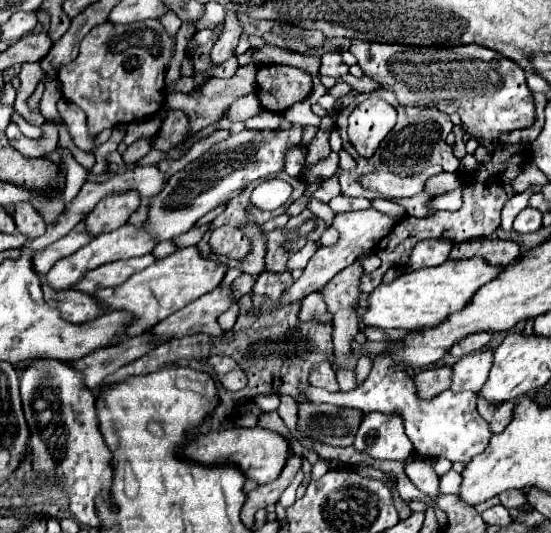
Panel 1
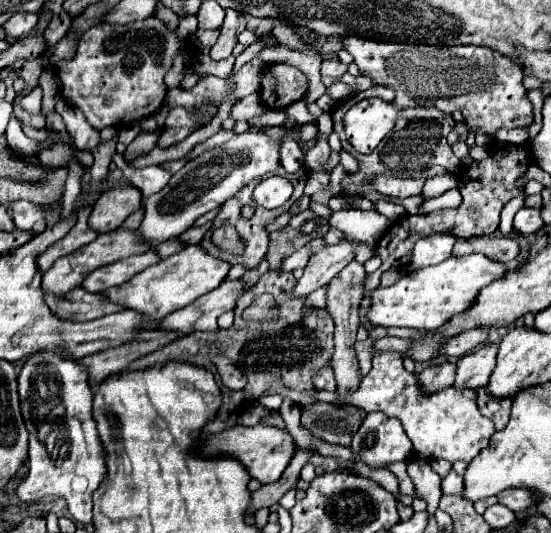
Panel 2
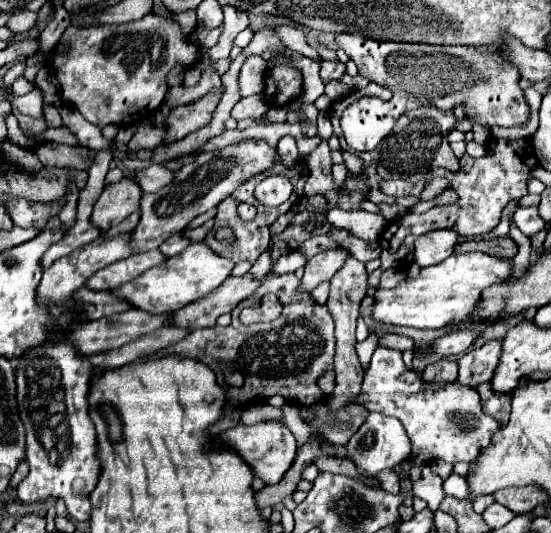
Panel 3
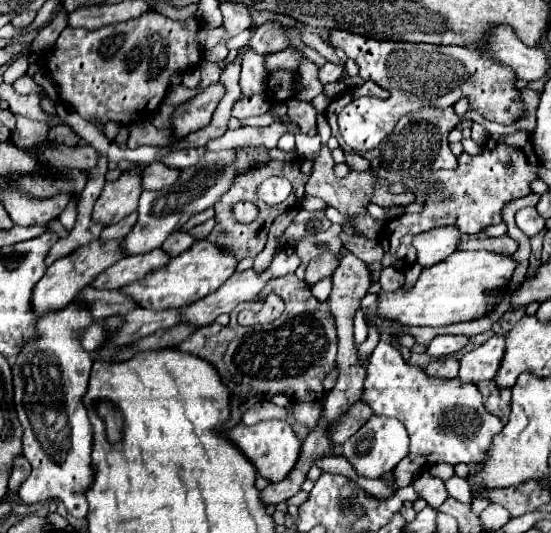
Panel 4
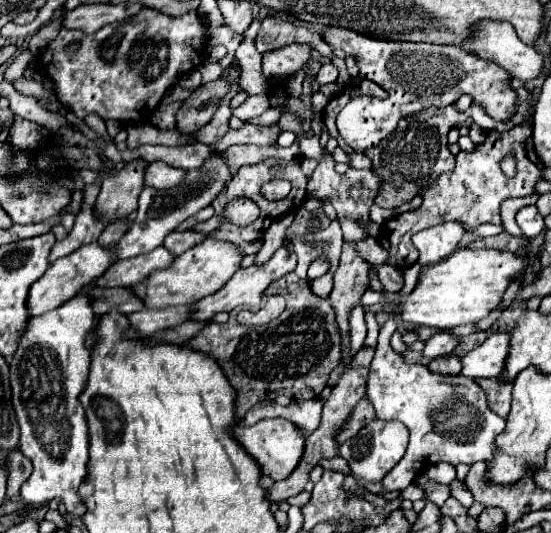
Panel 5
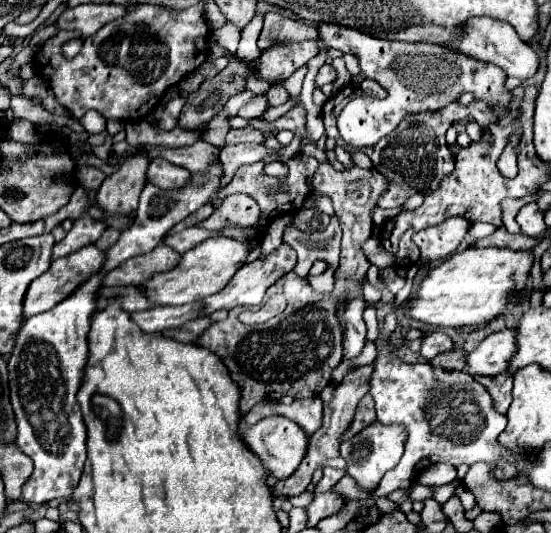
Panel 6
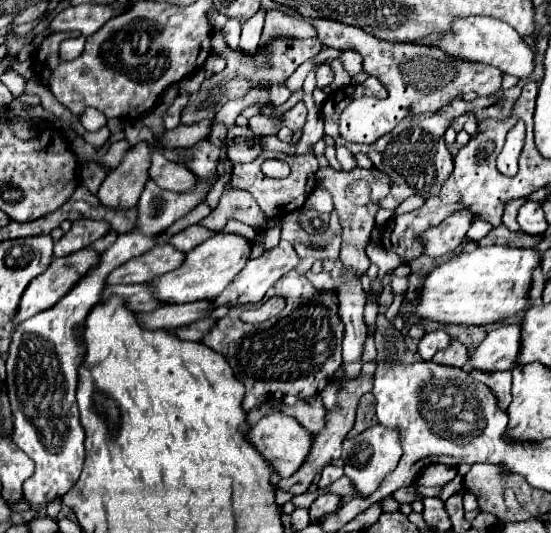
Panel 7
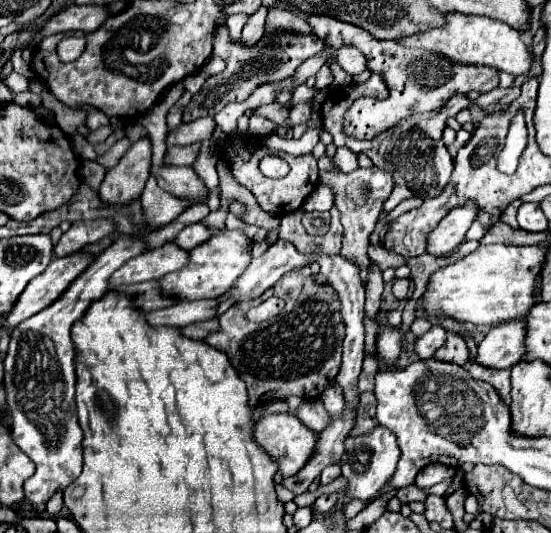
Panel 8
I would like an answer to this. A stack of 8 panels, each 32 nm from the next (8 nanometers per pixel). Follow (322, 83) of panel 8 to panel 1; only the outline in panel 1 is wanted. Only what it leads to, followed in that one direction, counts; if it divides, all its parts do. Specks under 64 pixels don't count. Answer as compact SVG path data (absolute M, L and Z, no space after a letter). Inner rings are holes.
M332 50L332 52L322 54L322 68L320 68L320 74L322 74L322 76L340 78L340 76L344 76L346 72L348 72L348 66L342 62L340 50Z

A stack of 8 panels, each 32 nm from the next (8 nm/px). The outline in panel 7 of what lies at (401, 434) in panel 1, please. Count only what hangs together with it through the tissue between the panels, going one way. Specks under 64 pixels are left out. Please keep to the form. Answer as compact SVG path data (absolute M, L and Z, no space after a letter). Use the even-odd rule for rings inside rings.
M376 424L368 428L368 432L362 432L356 438L344 440L342 460L344 460L344 476L352 480L356 494L360 498L368 498L372 492L380 488L382 480L396 468L400 460L400 436L396 436L396 430Z

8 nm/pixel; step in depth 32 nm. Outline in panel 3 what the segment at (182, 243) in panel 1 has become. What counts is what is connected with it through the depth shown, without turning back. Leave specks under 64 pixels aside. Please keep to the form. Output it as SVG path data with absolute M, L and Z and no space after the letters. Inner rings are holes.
M208 220L206 224L202 224L202 226L198 226L198 228L186 230L186 234L188 234L188 238L192 238L194 242L202 242L202 240L206 238L206 234L212 230L212 226L214 226L214 220Z

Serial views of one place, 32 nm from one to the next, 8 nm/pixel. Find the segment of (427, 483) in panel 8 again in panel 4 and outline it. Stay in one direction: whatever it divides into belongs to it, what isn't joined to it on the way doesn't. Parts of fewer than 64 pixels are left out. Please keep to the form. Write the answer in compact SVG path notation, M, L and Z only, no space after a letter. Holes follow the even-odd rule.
M442 462L442 464L434 464L434 466L430 466L428 472L430 472L434 478L440 478L442 482L448 482L448 480L454 476L454 466Z

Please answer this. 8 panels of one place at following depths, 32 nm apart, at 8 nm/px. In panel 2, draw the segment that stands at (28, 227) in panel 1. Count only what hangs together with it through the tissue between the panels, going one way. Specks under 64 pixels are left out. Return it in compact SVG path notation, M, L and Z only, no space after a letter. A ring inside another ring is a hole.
M18 200L18 202L10 202L8 212L10 212L16 228L20 228L20 230L32 230L32 232L40 234L46 228L46 214L50 210L46 206L34 204L34 202Z

